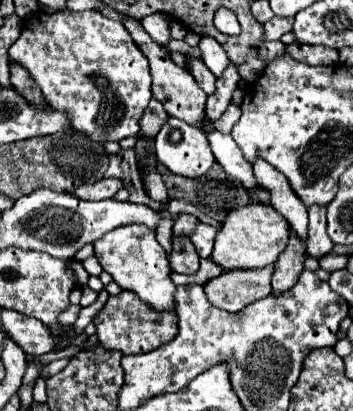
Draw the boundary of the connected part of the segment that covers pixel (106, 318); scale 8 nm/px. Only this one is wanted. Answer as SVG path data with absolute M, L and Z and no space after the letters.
M121 291L119 295L109 297L105 307L93 317L93 323L97 327L97 337L103 349L119 351L123 355L149 353L173 341L173 337L177 335L177 313L155 311L145 301L141 301L133 291Z

